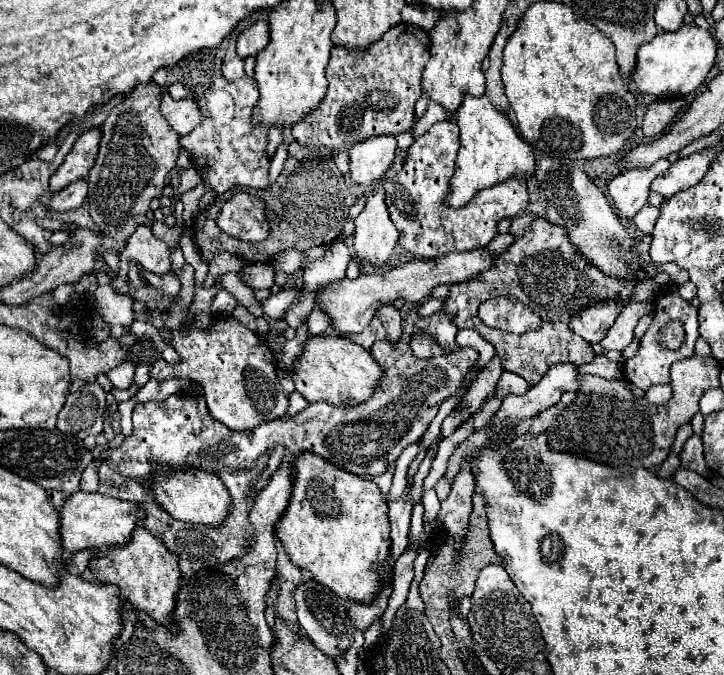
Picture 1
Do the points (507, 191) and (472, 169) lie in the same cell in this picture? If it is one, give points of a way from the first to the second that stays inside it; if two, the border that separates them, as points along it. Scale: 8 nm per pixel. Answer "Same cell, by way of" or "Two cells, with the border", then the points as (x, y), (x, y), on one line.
Two cells, with the border (460, 208), (463, 208), (467, 201), (475, 198), (478, 192), (494, 187), (496, 184), (501, 184), (510, 178), (516, 177), (527, 181)

